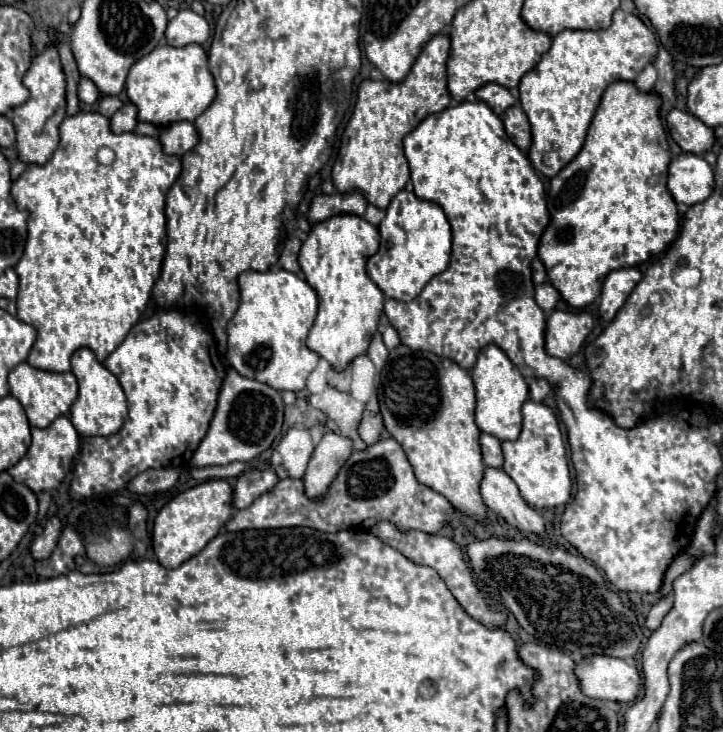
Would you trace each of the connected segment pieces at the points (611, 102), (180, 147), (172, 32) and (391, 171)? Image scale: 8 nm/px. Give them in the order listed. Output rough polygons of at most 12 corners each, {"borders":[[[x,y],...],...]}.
{"borders":[[[611,83],[551,179],[539,257],[571,307],[663,253],[657,93]],[[191,121],[161,127],[159,141],[169,155],[197,145]],[[191,9],[169,21],[165,39],[173,47],[203,45],[209,23]],[[437,33],[399,83],[365,79],[333,165],[337,191],[387,209],[403,137],[451,105]]]}

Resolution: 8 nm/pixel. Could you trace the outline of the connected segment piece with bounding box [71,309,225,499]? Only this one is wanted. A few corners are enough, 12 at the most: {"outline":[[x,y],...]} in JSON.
{"outline":[[159,311],[105,359],[125,425],[83,439],[73,499],[185,467],[225,367],[195,313]]}

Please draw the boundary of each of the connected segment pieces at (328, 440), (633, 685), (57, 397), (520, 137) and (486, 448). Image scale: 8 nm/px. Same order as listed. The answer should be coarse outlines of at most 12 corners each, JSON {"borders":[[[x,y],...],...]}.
{"borders":[[[327,433],[309,459],[303,485],[321,499],[351,455],[351,439]],[[593,655],[575,675],[593,699],[633,703],[641,691],[635,663]],[[21,363],[9,373],[33,427],[67,415],[77,397],[73,373]],[[519,105],[505,111],[509,139],[527,151],[531,125]],[[481,433],[481,453],[487,467],[503,465],[501,441]]]}

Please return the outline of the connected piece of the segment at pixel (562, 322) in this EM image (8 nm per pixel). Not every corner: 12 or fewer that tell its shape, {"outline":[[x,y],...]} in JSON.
{"outline":[[553,311],[545,351],[567,359],[593,329],[587,311]]}

